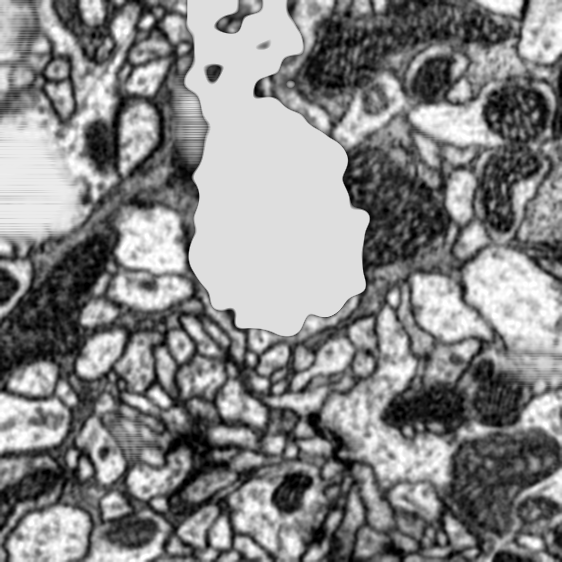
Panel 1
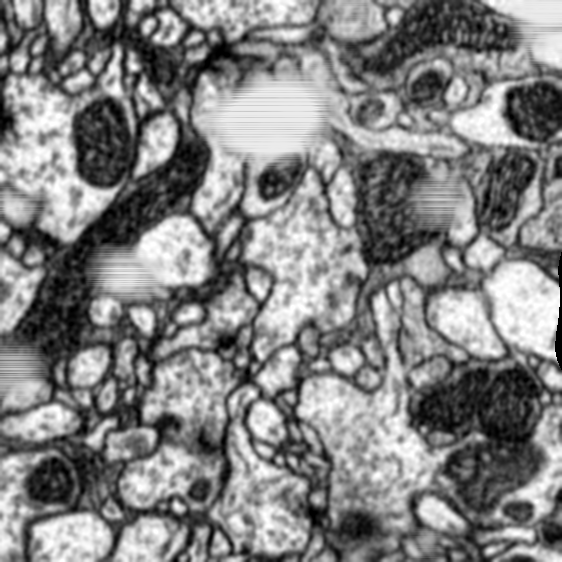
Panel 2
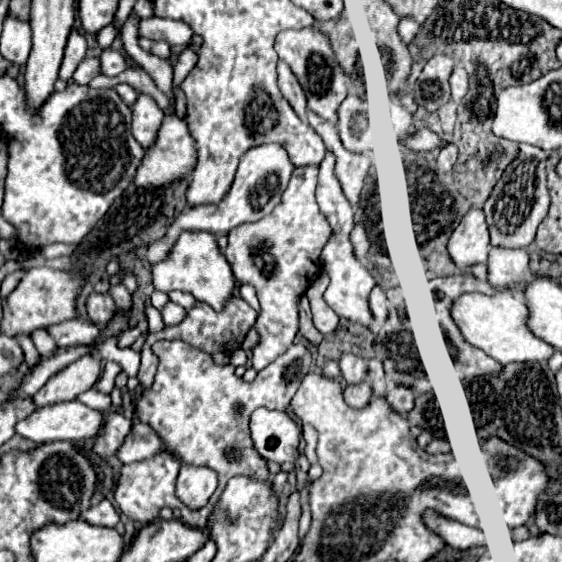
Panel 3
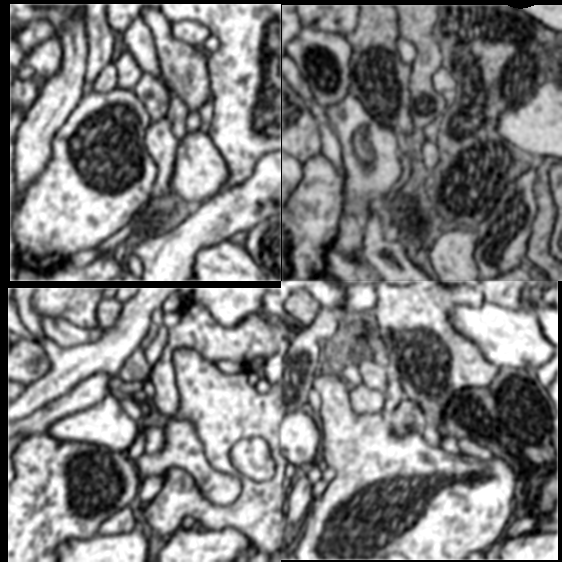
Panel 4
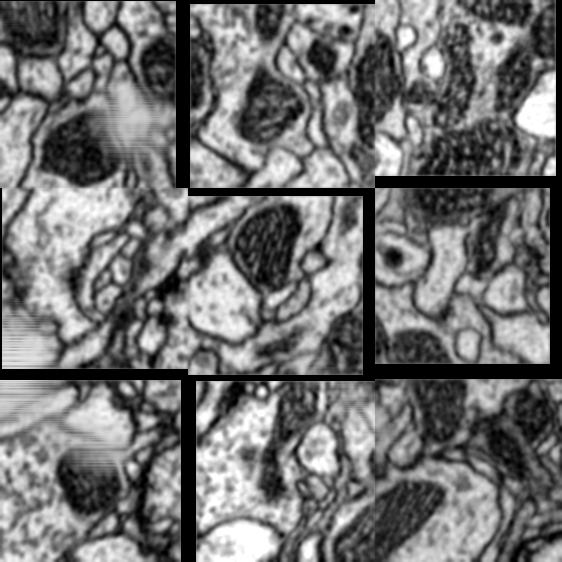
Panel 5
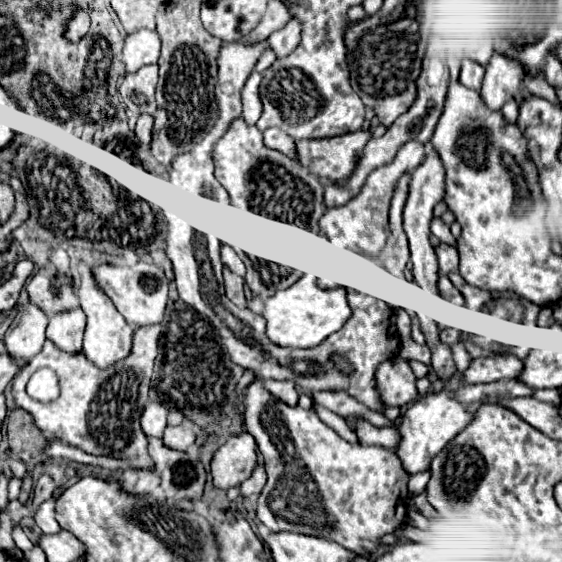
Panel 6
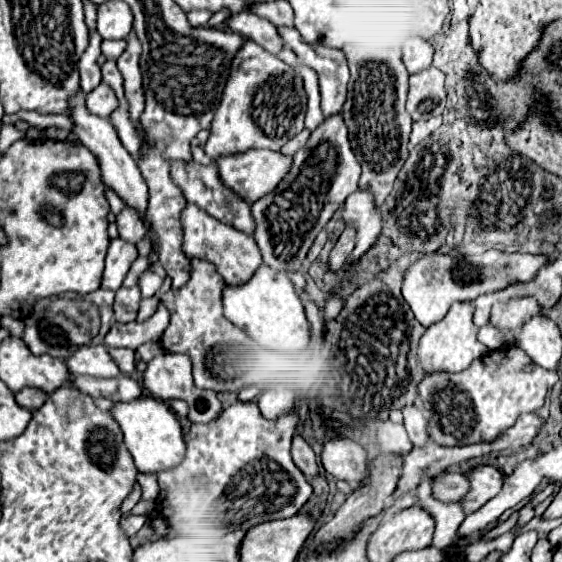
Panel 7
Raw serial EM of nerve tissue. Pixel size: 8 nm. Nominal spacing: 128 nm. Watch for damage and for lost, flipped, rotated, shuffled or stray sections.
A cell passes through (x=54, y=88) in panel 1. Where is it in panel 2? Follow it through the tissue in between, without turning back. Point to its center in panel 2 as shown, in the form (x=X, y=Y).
(x=73, y=85)

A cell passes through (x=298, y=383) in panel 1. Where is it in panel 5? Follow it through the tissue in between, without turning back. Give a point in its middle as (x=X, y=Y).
(x=391, y=397)

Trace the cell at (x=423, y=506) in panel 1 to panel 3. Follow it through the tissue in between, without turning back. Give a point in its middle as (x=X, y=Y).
(x=455, y=535)

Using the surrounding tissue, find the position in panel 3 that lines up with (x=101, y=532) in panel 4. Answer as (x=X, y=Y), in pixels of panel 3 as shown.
(x=85, y=527)

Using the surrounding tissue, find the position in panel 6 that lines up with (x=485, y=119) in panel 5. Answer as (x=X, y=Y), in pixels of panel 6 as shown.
(x=73, y=123)

